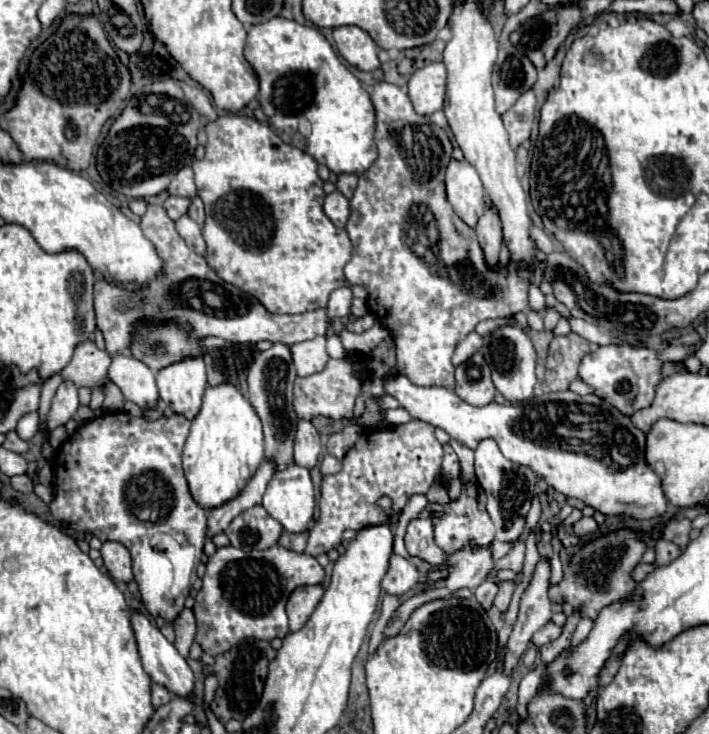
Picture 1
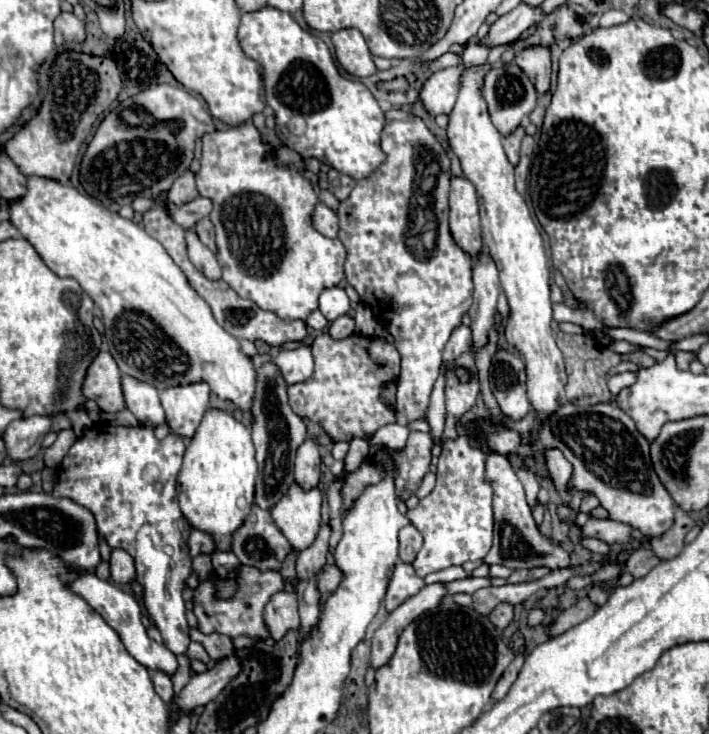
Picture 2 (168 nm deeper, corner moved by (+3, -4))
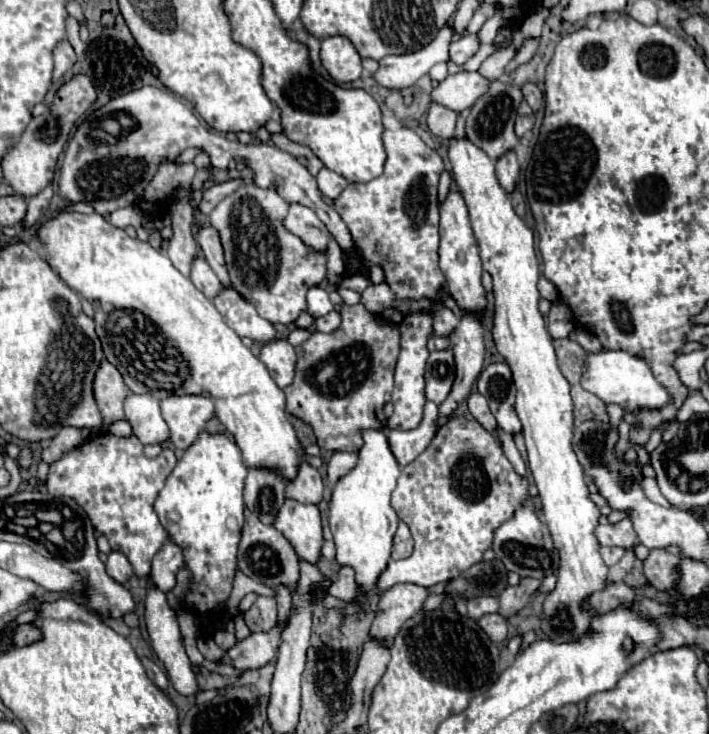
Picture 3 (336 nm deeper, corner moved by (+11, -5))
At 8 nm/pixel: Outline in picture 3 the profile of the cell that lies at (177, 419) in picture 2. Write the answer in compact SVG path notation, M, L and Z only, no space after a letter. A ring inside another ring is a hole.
M168 396L160 400L162 416L170 428L170 442L184 450L204 430L204 424L214 414L214 404L208 396Z

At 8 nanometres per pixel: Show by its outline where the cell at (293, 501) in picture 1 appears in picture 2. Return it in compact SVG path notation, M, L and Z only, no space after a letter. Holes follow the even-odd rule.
M296 483L272 509L272 519L296 551L308 549L320 529L322 495L318 489L304 491Z

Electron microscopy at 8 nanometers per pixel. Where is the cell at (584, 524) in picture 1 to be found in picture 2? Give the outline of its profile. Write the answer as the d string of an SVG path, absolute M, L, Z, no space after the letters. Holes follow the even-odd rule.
M588 519L588 523L582 527L582 537L596 537L608 545L626 545L632 541L632 527L612 519Z

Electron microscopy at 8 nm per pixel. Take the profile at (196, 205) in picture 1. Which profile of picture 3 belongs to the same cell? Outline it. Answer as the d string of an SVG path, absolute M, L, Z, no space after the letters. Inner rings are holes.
M200 226L196 230L196 242L198 242L206 262L212 266L212 270L220 278L220 282L224 286L230 286L228 272L226 272L226 266L224 266L224 256L222 256L222 246L220 246L220 240L218 240L218 232L212 226Z

